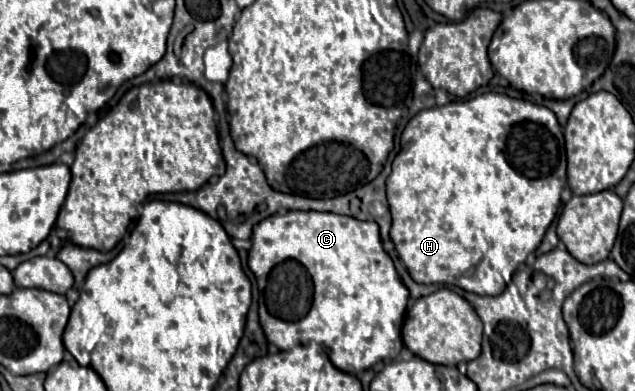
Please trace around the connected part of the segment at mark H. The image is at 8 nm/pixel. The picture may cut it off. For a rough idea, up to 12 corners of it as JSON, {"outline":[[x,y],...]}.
{"outline":[[546,106],[418,112],[386,180],[420,284],[496,296],[566,184]]}

